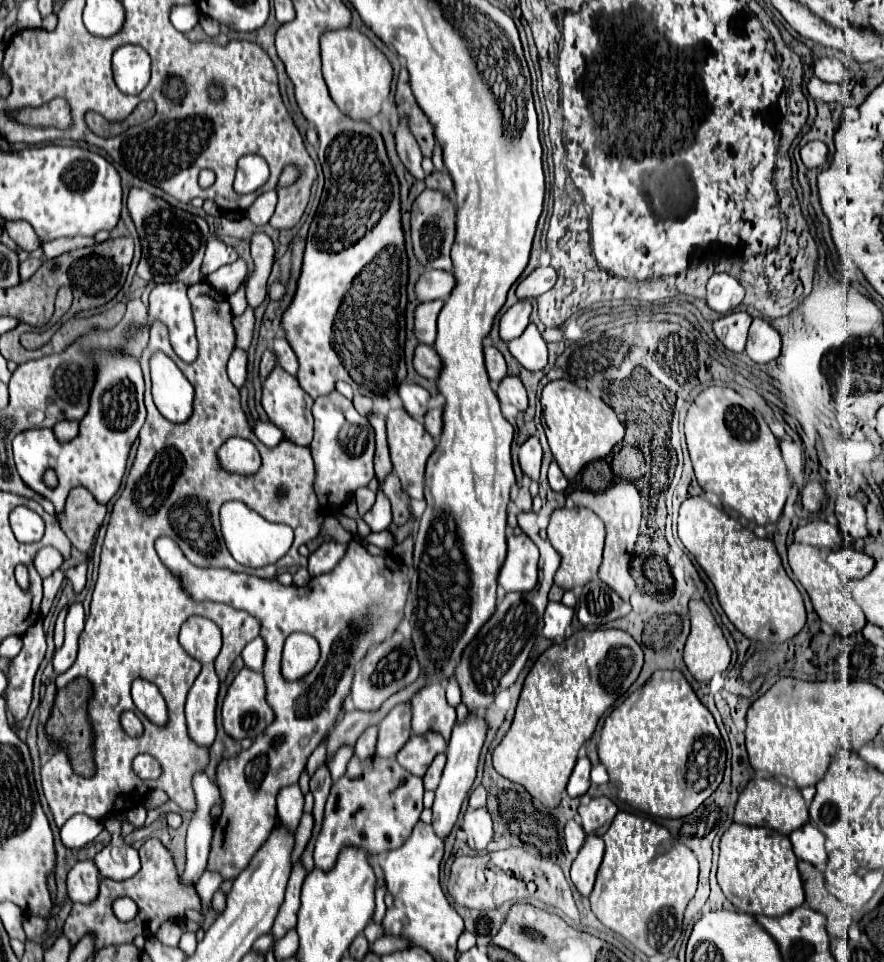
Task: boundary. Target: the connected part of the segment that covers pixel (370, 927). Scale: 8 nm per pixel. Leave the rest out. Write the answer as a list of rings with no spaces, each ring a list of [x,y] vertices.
[[[369,922],[369,924],[365,926],[363,934],[365,934],[365,938],[369,940],[369,944],[373,944],[377,938],[381,938],[381,936],[383,936],[383,926],[381,926],[381,924],[377,924],[377,922]]]

